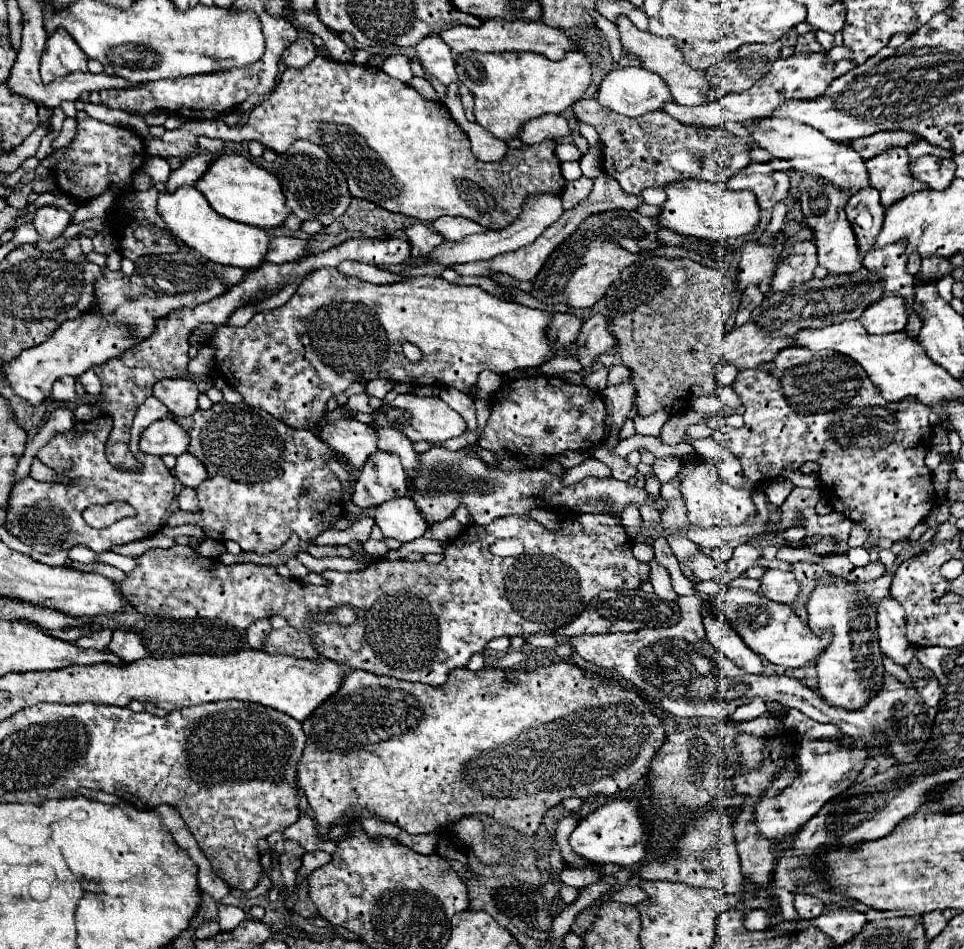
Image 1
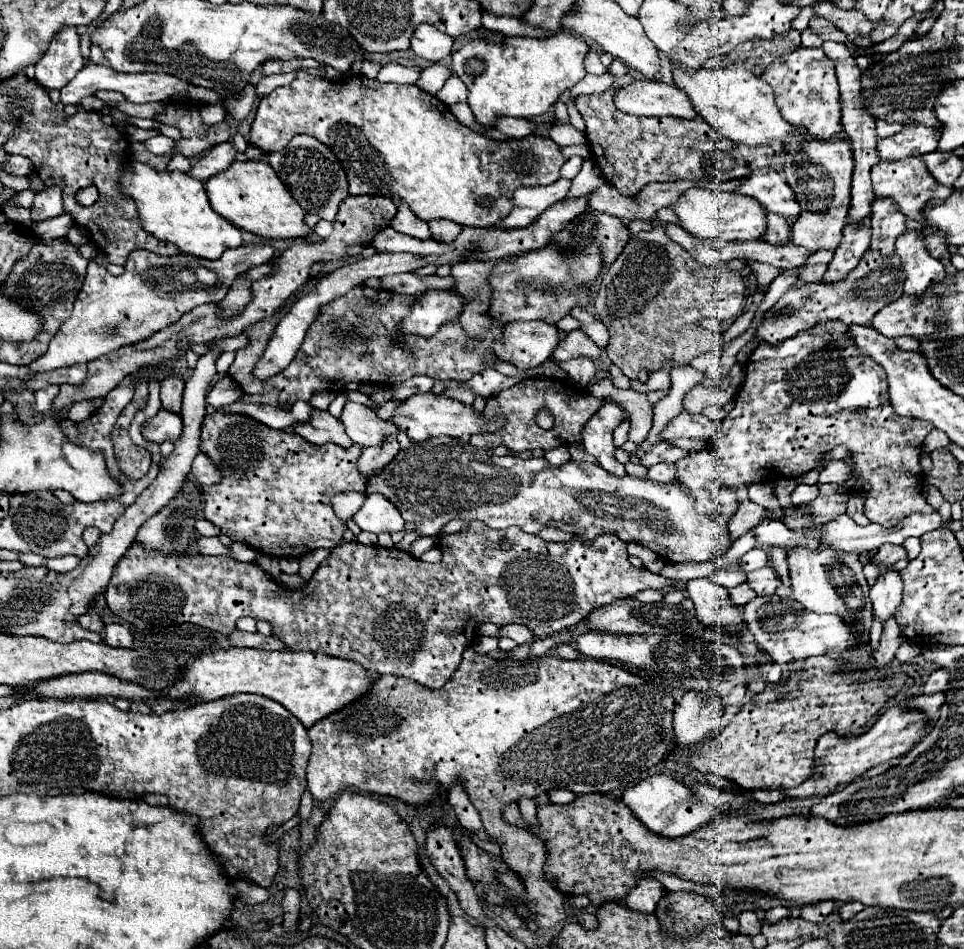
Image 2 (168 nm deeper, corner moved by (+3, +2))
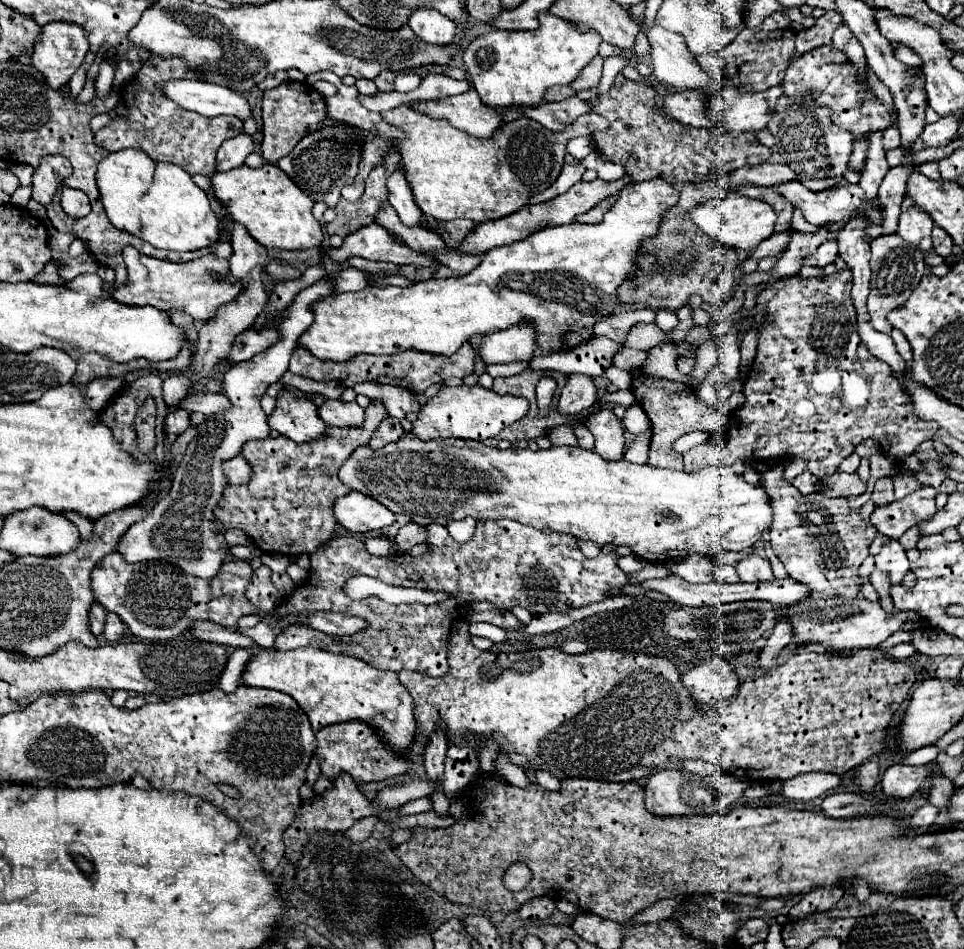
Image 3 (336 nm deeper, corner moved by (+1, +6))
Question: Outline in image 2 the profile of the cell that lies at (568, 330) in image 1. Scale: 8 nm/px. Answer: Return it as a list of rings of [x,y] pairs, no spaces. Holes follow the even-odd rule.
[[[543,320],[511,322],[505,326],[503,336],[495,340],[493,350],[501,360],[529,370],[541,366],[553,354],[557,342],[559,330],[553,324]]]

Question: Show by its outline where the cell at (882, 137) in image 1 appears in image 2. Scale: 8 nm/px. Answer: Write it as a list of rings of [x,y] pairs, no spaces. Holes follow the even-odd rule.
[[[905,126],[901,132],[879,138],[877,154],[881,160],[899,160],[905,156],[919,156],[925,152],[937,150],[939,142],[939,126]]]

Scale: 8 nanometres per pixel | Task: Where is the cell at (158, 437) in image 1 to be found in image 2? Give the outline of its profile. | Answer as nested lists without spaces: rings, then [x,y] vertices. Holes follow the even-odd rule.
[[[161,410],[157,416],[153,416],[149,422],[143,426],[143,438],[155,444],[163,442],[177,442],[177,438],[183,432],[183,420],[179,414]]]

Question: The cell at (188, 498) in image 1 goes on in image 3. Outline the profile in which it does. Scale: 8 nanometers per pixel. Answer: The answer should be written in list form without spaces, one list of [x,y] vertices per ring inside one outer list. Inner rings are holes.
[[[225,530],[225,540],[227,540],[231,546],[235,546],[235,544],[247,546],[247,544],[251,542],[251,538],[249,538],[245,532],[241,532],[241,530]]]

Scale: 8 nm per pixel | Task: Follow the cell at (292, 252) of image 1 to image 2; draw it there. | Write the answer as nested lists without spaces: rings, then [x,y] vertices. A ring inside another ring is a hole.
[[[249,244],[225,250],[217,260],[205,260],[189,254],[159,256],[149,250],[135,250],[125,262],[121,276],[109,274],[95,260],[89,262],[85,284],[77,294],[73,314],[49,342],[43,356],[29,364],[35,372],[87,364],[113,350],[149,338],[153,332],[177,322],[183,314],[205,302],[221,302],[237,274],[273,260],[275,248],[267,244]]]

